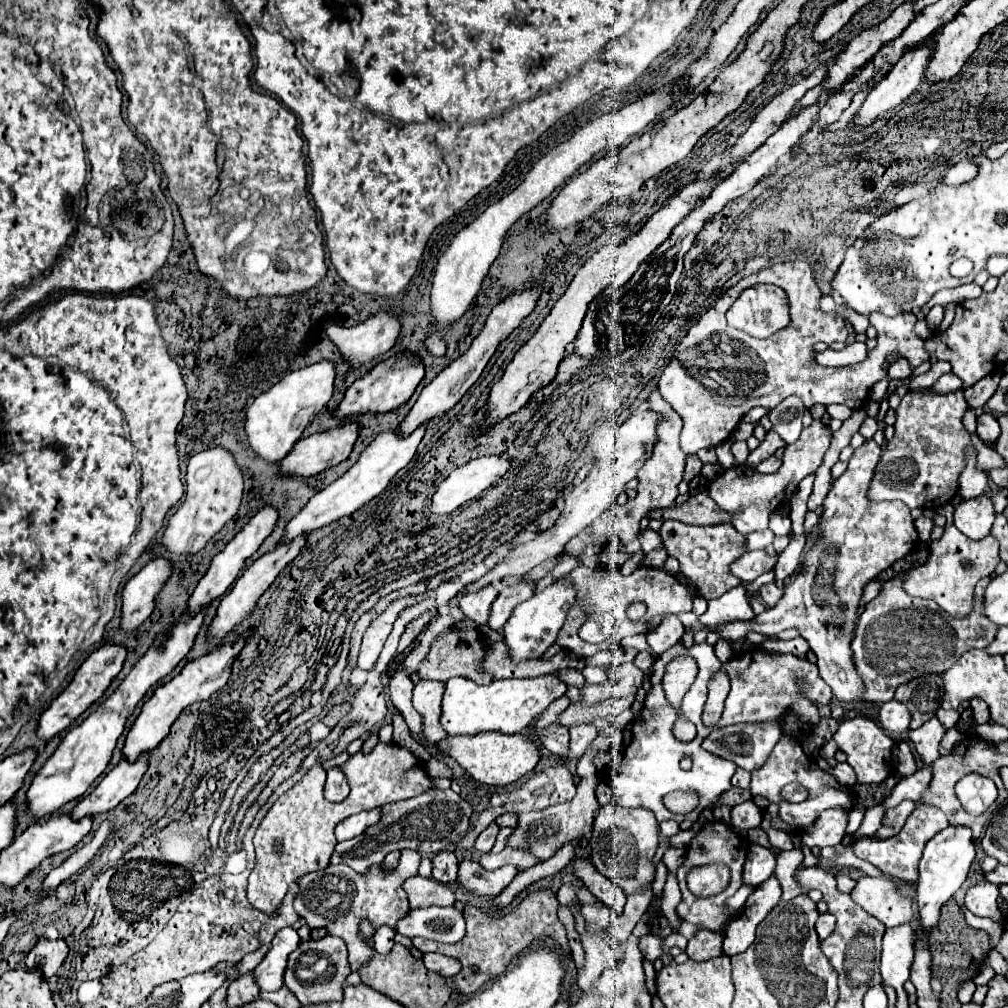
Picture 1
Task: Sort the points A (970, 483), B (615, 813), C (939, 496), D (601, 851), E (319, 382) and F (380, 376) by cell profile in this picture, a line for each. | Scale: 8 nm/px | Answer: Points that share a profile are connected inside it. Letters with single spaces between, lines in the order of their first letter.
A
B D
C
E
F

